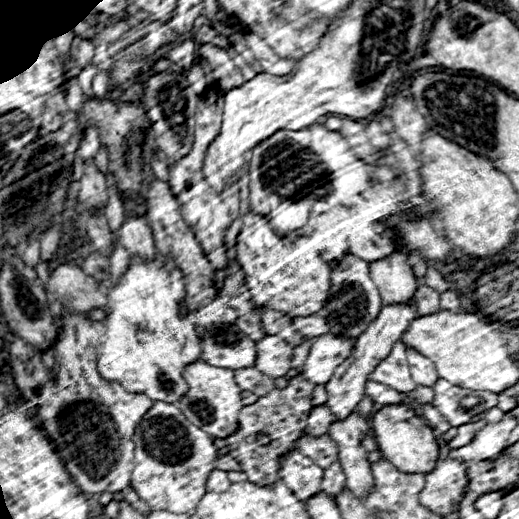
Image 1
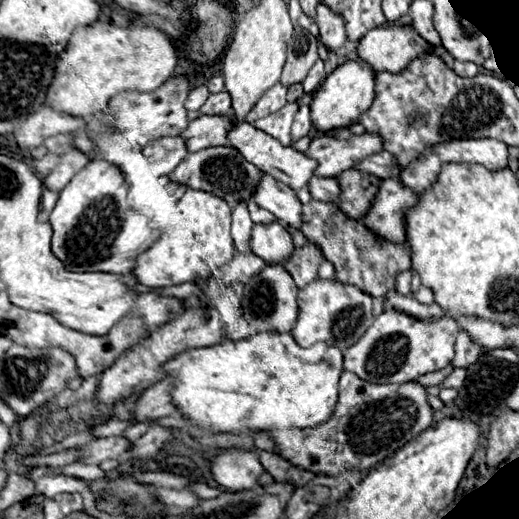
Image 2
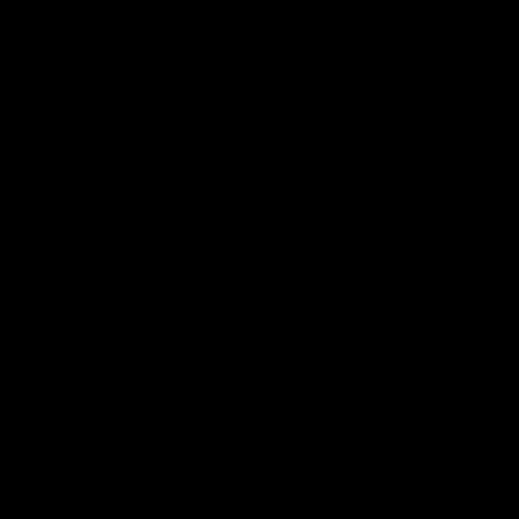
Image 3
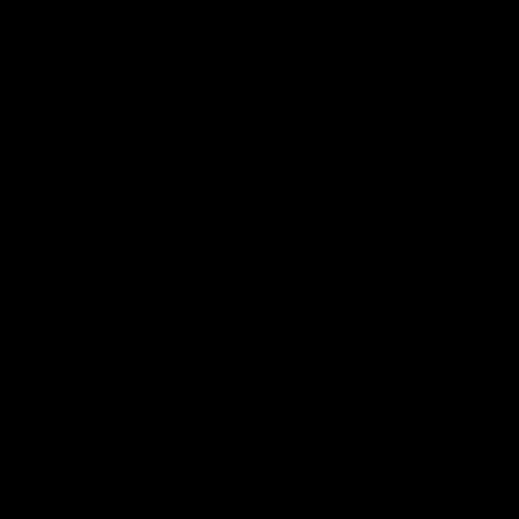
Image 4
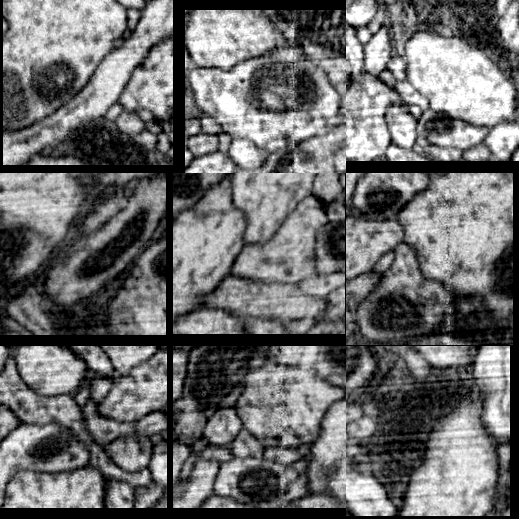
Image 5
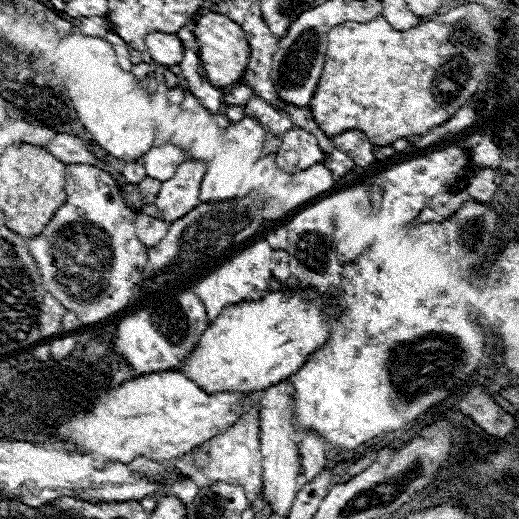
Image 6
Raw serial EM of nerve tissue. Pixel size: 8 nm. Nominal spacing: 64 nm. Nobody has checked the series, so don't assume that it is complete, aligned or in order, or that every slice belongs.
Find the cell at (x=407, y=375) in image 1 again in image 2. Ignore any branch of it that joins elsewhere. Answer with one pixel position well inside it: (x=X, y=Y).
(x=279, y=124)

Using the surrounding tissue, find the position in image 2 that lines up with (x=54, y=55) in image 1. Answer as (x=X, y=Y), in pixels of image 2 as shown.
(x=7, y=508)

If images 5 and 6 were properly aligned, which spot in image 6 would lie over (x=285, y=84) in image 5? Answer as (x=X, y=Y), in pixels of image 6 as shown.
(x=76, y=262)

